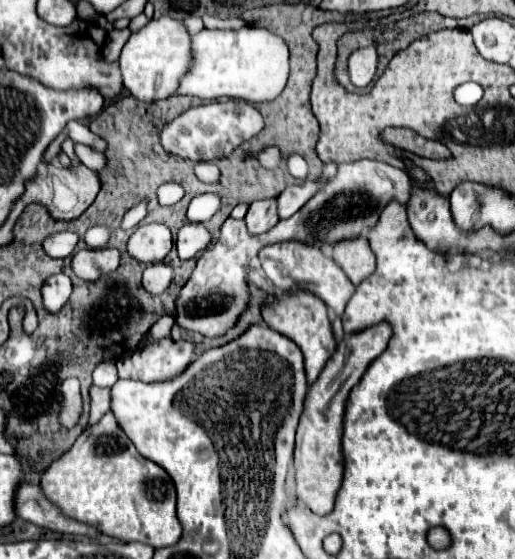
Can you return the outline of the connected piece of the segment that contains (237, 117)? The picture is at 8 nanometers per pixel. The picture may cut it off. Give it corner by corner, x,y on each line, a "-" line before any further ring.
245,101
239,103
209,103
197,109
187,109
173,121
157,129
161,145
167,153
191,161
217,161
229,157
241,143
249,141
263,129
261,113

